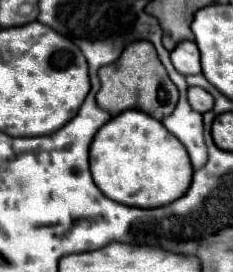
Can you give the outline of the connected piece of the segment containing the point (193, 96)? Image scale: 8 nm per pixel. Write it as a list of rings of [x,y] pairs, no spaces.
[[[189,88],[189,104],[197,112],[209,112],[213,108],[213,96],[203,88]]]

